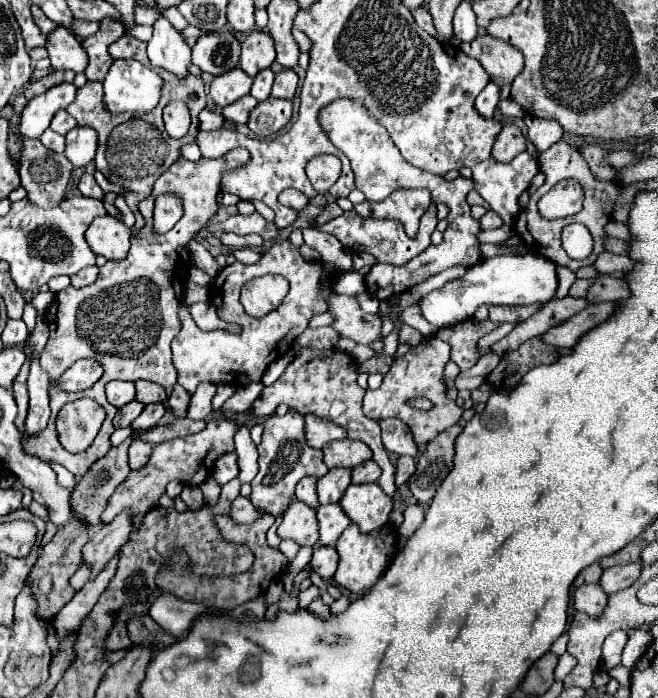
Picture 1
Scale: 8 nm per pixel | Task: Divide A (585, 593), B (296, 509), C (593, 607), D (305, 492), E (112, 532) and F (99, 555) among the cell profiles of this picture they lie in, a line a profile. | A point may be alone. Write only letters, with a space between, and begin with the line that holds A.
A C
B
D
E F

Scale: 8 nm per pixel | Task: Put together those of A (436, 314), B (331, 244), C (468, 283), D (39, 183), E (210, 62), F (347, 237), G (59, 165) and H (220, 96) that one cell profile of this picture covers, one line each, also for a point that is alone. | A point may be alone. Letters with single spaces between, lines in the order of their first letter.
A C
B
D G
E
F
H

